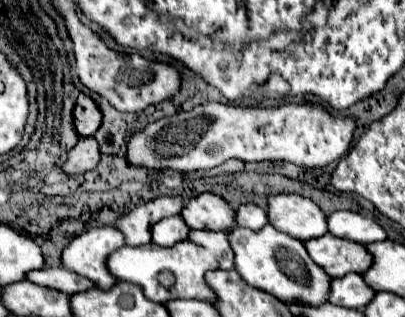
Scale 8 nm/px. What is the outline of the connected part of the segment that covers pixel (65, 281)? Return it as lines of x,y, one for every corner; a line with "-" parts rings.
45,267
39,271
29,273
29,277
33,283
49,287
49,289
59,289
63,293
81,293
87,289
97,289
97,285
93,281
89,281
87,277
81,277
77,273
71,273
69,269
63,267

